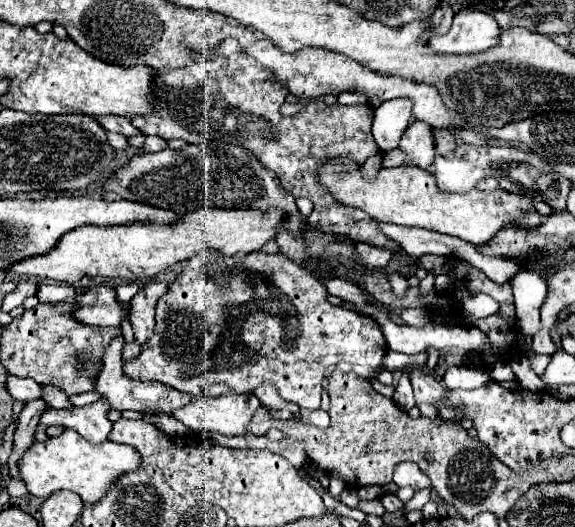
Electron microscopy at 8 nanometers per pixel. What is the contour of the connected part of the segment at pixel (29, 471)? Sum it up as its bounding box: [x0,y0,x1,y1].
[19,430,139,504]

